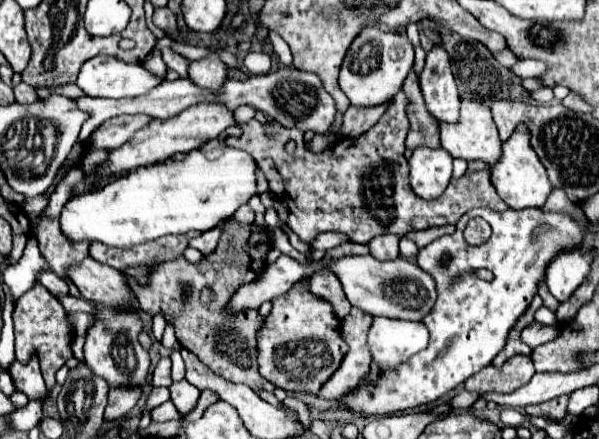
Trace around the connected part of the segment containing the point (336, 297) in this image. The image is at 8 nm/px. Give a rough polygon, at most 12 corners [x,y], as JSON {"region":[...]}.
{"region":[[327,270],[309,282],[315,296],[327,298],[339,318],[349,314],[351,304],[341,282]]}

